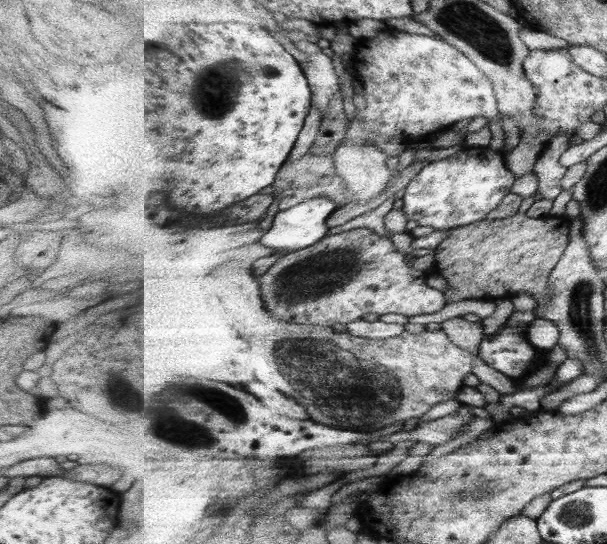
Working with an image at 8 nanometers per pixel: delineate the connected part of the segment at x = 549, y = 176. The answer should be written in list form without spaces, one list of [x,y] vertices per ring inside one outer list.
[[[565,132],[557,134],[535,166],[535,171],[539,174],[541,182],[539,197],[556,200],[564,192],[563,180],[567,177],[570,168],[564,166],[561,160],[571,147],[569,138],[570,134]]]

